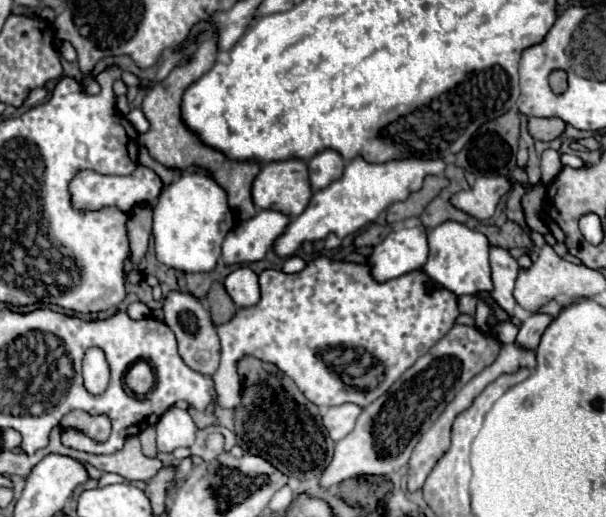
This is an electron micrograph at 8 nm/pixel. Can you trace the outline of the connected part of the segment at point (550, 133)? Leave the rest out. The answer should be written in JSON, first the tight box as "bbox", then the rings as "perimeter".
{"bbox":[528,118,564,140],"perimeter":[[[528,118],[528,132],[534,140],[554,140],[564,132],[564,122],[538,122],[538,118]]]}

